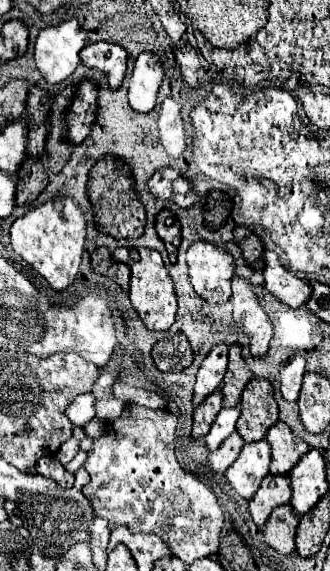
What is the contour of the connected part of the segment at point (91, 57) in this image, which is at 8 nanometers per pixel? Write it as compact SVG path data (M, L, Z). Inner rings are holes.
M110 42L88 44L80 52L80 62L88 68L96 68L106 74L110 90L118 90L122 86L126 74L126 50L122 46Z

